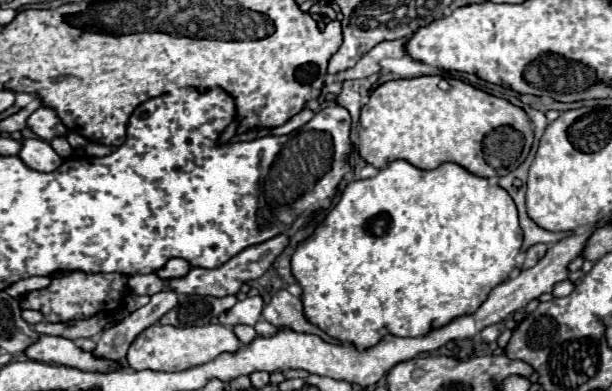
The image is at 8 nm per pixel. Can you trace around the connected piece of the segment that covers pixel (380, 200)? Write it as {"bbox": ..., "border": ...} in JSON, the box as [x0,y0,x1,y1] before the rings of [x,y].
{"bbox":[291,161,523,351],"border":[[[393,161],[385,169],[381,169],[375,177],[371,179],[361,179],[353,181],[345,187],[339,203],[329,211],[329,215],[319,223],[319,227],[313,231],[311,237],[307,237],[299,247],[295,249],[291,257],[291,271],[299,285],[303,287],[303,307],[305,315],[311,323],[315,323],[319,329],[323,329],[327,335],[339,341],[351,341],[357,351],[369,349],[375,343],[379,343],[385,335],[395,335],[395,337],[421,337],[427,335],[431,329],[447,325],[459,315],[465,313],[475,313],[479,305],[487,299],[489,291],[509,279],[511,271],[515,269],[515,257],[521,251],[523,237],[519,241],[519,219],[517,219],[517,207],[511,199],[511,195],[499,187],[499,185],[489,185],[485,177],[477,177],[469,173],[465,167],[457,163],[443,163],[433,171],[423,171],[413,167],[407,161]]]}

